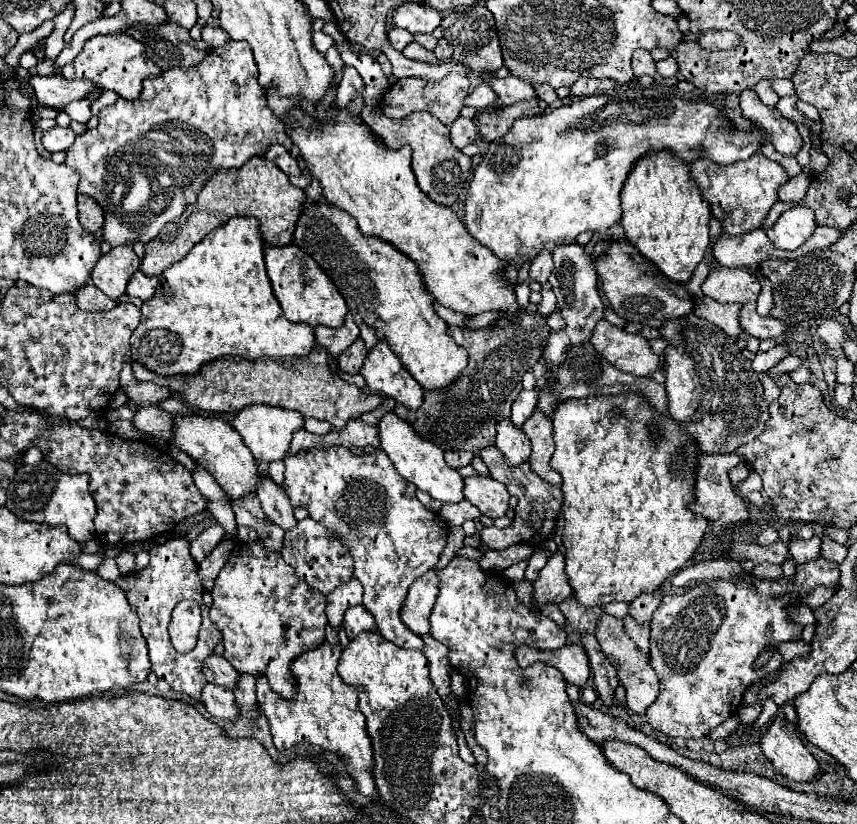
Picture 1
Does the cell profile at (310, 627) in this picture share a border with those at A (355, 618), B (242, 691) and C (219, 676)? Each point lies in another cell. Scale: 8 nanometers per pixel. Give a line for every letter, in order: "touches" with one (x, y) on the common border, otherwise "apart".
A: apart
B: touches (249, 674)
C: touches (230, 664)

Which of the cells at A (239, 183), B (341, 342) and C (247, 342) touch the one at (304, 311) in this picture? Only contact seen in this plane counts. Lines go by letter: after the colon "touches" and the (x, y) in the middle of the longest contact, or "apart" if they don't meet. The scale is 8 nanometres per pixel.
A: touches (278, 246)
B: touches (333, 327)
C: touches (275, 295)

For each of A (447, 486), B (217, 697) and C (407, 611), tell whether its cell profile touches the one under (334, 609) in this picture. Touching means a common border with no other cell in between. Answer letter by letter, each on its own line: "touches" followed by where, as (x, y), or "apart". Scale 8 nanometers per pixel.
A: apart
B: apart
C: apart

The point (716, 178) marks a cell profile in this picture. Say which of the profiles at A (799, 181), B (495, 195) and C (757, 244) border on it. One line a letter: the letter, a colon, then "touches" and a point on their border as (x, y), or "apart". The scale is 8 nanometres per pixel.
A: touches (780, 186)
B: touches (724, 164)
C: touches (742, 234)

